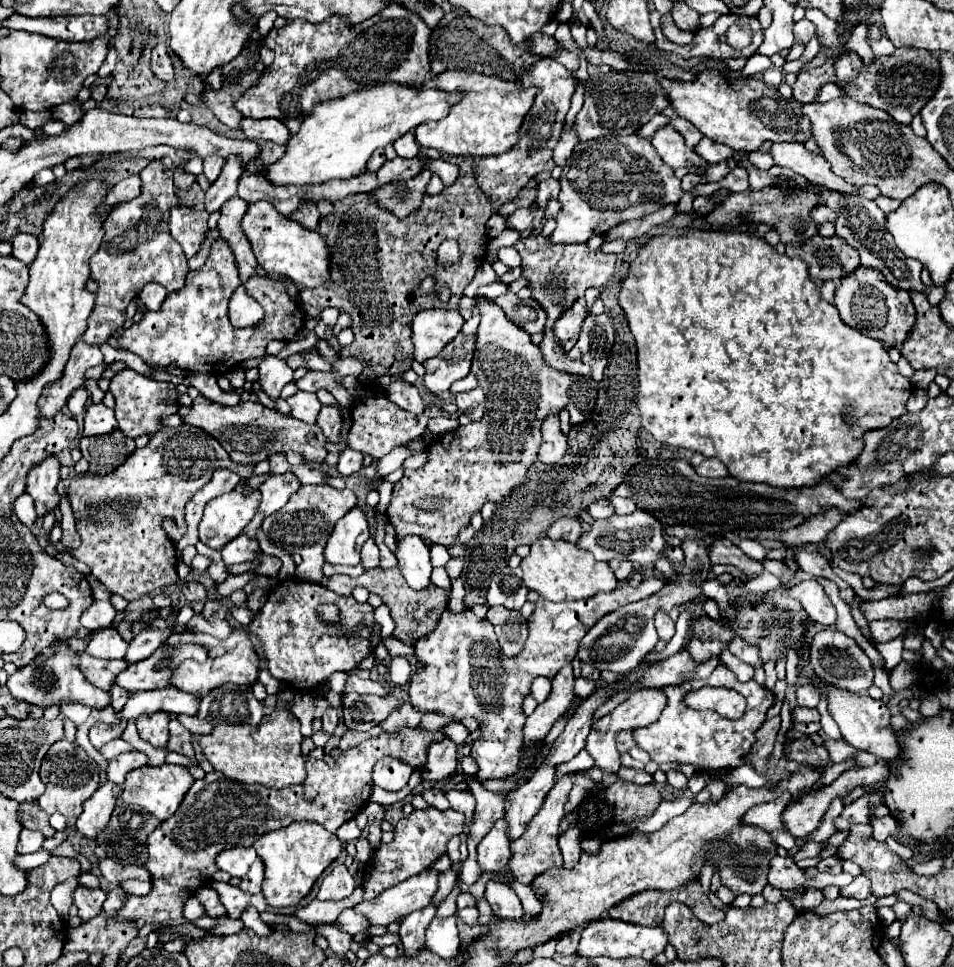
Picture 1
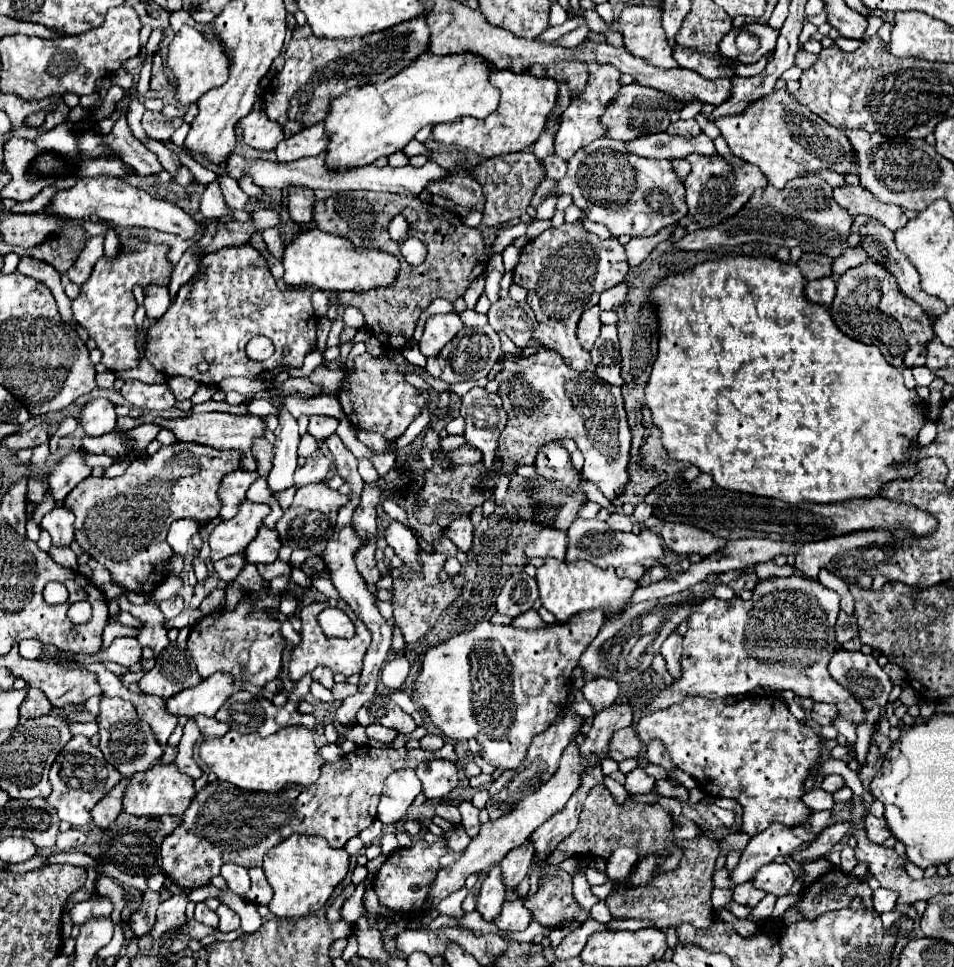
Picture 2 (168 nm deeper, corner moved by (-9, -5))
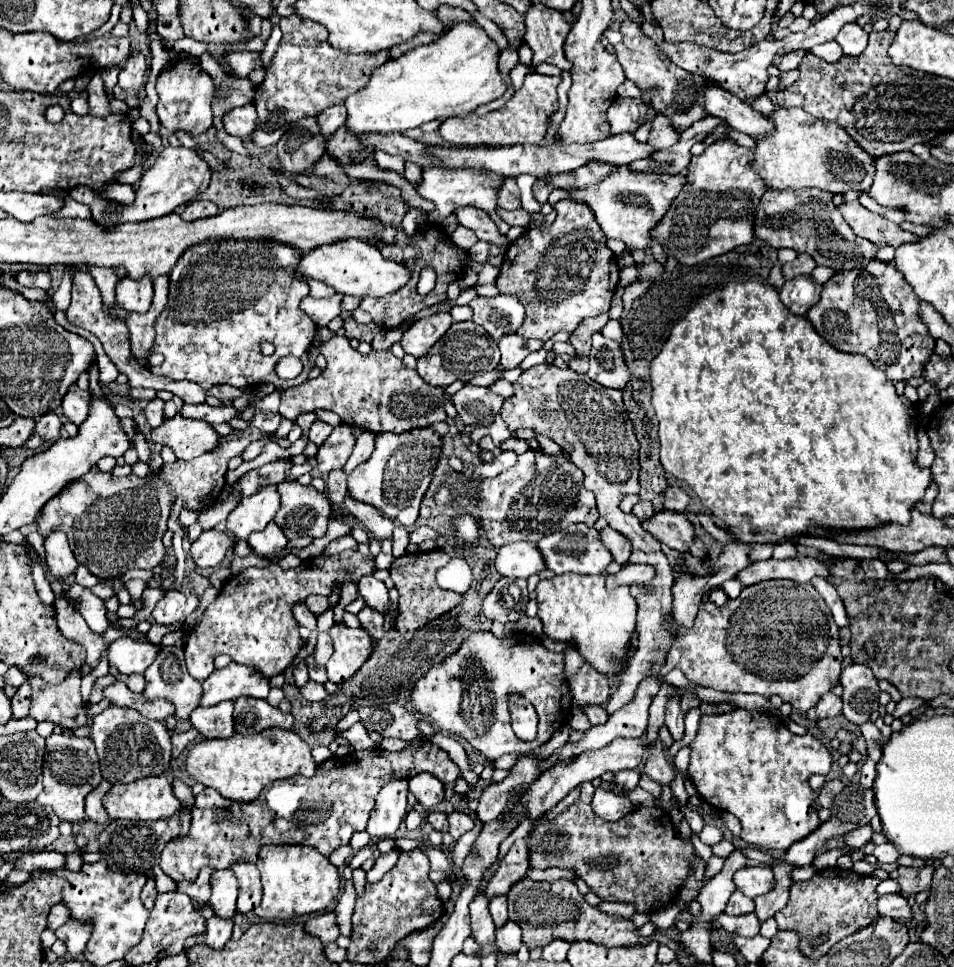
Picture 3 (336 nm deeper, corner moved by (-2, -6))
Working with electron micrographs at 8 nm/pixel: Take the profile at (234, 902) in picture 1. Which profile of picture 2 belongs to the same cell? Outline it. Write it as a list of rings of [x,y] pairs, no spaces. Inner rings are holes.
[[[219,905],[217,915],[219,915],[219,929],[223,933],[233,931],[233,929],[239,929],[239,915],[233,909],[229,909],[227,905]]]

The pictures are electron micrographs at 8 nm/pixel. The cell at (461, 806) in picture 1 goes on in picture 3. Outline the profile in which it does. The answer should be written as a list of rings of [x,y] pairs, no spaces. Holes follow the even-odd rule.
[[[452,812],[452,814],[448,814],[448,824],[450,824],[448,832],[452,834],[454,840],[458,840],[464,832],[468,832],[468,830],[474,828],[472,818],[468,814],[464,814],[464,812]]]

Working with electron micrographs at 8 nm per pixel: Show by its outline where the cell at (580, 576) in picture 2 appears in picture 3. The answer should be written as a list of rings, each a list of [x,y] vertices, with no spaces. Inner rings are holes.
[[[560,574],[550,580],[540,580],[536,594],[538,616],[550,640],[572,642],[584,662],[604,676],[618,676],[622,672],[616,662],[628,656],[636,628],[636,600],[628,586],[606,590],[604,576]]]

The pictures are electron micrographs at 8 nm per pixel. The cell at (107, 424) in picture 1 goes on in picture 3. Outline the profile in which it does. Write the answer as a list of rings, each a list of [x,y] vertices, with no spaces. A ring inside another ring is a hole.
[[[72,384],[68,388],[68,394],[62,400],[64,416],[70,422],[74,422],[76,426],[80,426],[88,416],[88,400],[90,400],[90,394],[86,390],[78,388],[78,384]]]

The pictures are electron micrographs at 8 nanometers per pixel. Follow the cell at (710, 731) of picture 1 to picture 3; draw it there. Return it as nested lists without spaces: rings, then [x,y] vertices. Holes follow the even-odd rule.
[[[734,708],[728,714],[702,716],[696,740],[690,744],[690,748],[692,754],[688,774],[692,784],[710,806],[714,806],[716,810],[730,812],[740,820],[740,838],[744,842],[762,846],[764,850],[786,850],[788,846],[806,838],[820,826],[818,814],[812,814],[816,806],[812,806],[814,790],[810,788],[808,778],[812,774],[826,774],[830,770],[832,756],[828,748],[812,734],[796,736],[786,728],[780,718],[772,714],[760,710],[750,712],[744,708]]]

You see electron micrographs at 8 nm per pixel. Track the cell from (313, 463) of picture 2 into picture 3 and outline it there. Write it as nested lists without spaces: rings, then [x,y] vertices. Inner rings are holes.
[[[348,424],[334,428],[334,432],[328,436],[328,440],[318,448],[318,456],[316,456],[318,466],[316,468],[322,474],[344,468],[346,460],[350,458],[352,450],[354,450],[354,444],[356,444],[356,438]]]

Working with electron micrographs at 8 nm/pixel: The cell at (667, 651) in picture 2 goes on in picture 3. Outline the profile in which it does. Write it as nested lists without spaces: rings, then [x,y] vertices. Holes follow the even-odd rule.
[[[676,696],[668,702],[668,708],[666,708],[666,728],[670,730],[672,734],[672,740],[682,740],[684,736],[684,714],[680,712],[680,700],[676,700]]]

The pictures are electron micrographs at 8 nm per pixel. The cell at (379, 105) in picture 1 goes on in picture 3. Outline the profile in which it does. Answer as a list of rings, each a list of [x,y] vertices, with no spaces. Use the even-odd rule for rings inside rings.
[[[452,24],[436,42],[418,46],[376,68],[368,86],[348,96],[348,130],[354,134],[404,132],[436,118],[472,114],[476,106],[502,98],[508,88],[500,76],[498,58],[500,48],[478,24]]]

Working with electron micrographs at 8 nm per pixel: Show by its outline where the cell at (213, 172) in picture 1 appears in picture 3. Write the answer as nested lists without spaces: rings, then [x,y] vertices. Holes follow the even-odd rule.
[[[194,200],[192,204],[188,204],[182,212],[180,212],[180,218],[182,220],[200,220],[200,218],[208,218],[208,216],[216,216],[218,208],[208,202],[208,200]]]

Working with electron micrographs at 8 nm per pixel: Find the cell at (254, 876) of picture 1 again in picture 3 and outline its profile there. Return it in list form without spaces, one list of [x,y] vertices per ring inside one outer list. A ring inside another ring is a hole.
[[[242,862],[242,864],[232,864],[230,870],[234,872],[238,880],[238,908],[236,910],[246,914],[254,910],[256,904],[260,904],[262,888],[260,888],[258,868],[250,862]]]

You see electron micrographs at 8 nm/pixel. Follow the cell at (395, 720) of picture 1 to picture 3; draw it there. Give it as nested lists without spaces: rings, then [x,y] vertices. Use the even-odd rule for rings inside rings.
[[[358,722],[354,726],[350,726],[348,730],[338,734],[340,738],[344,738],[346,742],[350,742],[354,746],[354,750],[372,750],[374,742],[368,738],[368,732],[364,730],[364,726]]]

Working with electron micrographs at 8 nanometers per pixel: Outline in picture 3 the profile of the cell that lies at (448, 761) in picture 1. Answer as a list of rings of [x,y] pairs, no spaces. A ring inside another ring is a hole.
[[[422,772],[420,776],[414,776],[412,780],[408,780],[408,784],[410,784],[410,792],[426,810],[434,808],[444,800],[444,786],[440,784],[440,780],[436,780],[434,776],[428,776],[426,772]]]

